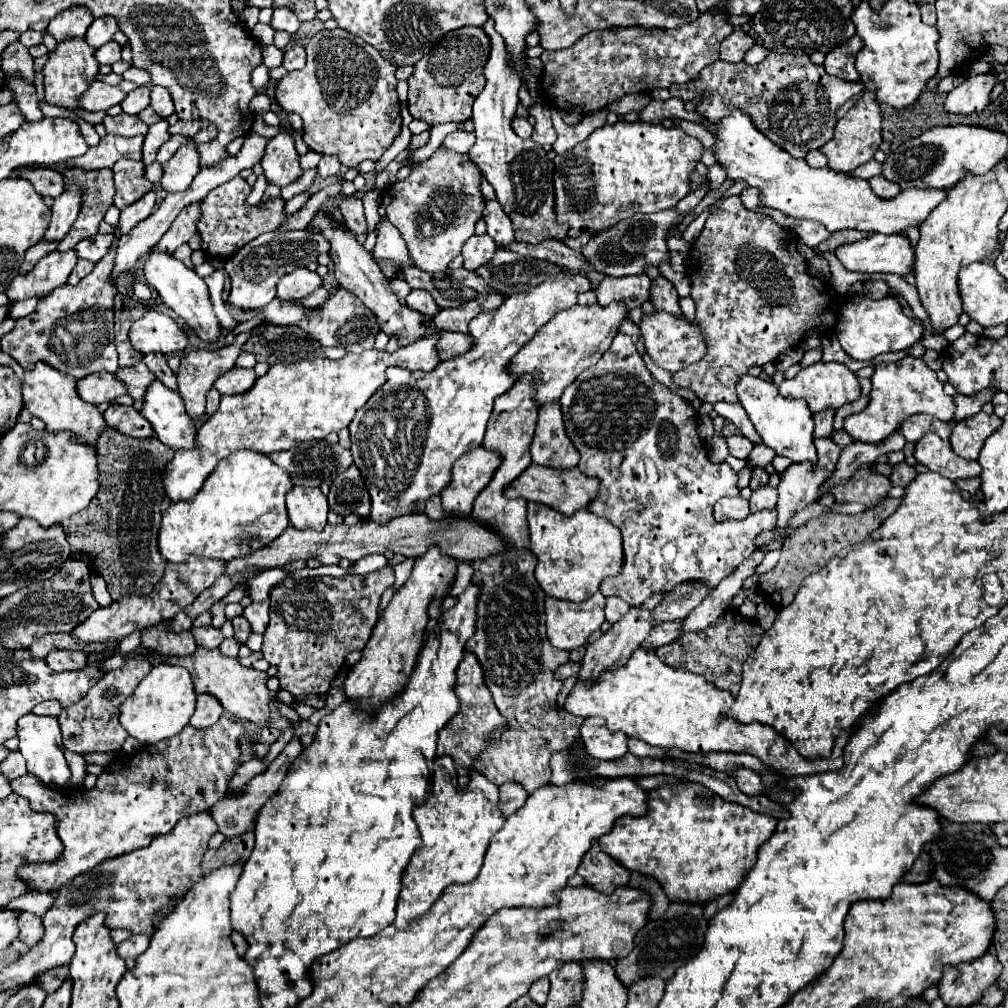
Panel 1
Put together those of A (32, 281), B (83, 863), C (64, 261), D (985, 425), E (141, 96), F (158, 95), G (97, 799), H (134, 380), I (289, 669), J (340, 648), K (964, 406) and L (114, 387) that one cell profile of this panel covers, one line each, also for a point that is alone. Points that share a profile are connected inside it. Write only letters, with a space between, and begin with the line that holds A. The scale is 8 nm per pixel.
A C
B G
D
E
F
H
I J
K
L

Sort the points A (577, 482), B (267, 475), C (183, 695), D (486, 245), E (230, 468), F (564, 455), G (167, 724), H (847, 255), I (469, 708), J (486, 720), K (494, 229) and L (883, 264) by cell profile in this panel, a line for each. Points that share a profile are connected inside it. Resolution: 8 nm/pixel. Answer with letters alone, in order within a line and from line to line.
A
B E
C G
D
F
H L
I J
K

